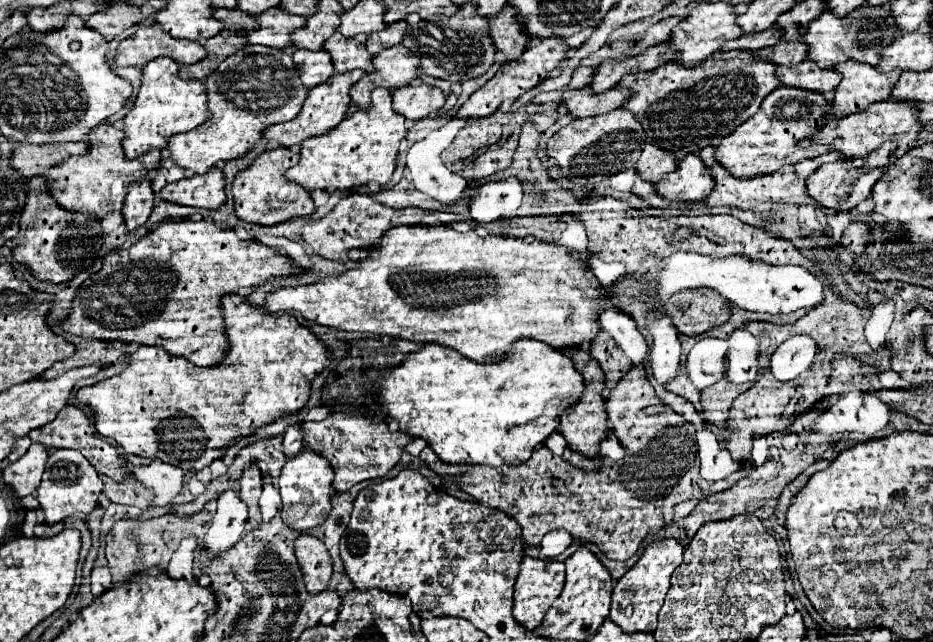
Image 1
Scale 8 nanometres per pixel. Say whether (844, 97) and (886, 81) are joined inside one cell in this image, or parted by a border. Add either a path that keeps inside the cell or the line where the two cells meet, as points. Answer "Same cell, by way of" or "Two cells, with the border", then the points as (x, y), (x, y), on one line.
Same cell, by way of (850, 97), (855, 83)

